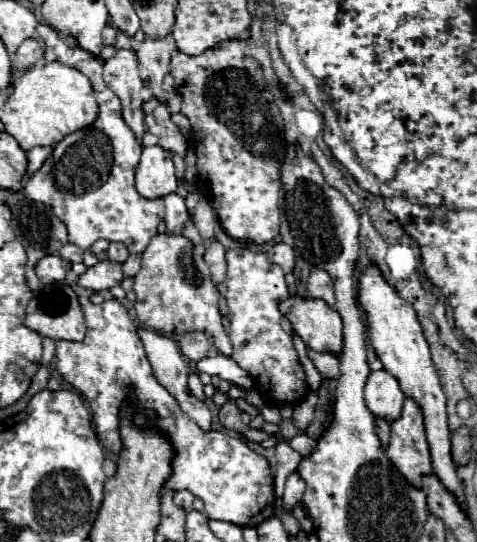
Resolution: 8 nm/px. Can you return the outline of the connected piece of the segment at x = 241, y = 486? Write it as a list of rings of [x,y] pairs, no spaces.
[[[105,300],[103,304],[87,302],[83,306],[87,334],[81,342],[57,340],[57,372],[79,390],[93,412],[93,424],[99,440],[119,454],[119,408],[129,398],[129,384],[135,386],[133,398],[141,408],[157,412],[157,420],[149,422],[137,416],[137,422],[157,426],[163,434],[169,434],[175,446],[173,474],[165,484],[165,490],[189,490],[205,502],[205,512],[213,520],[231,522],[237,526],[257,526],[275,512],[273,478],[269,476],[269,462],[253,452],[243,440],[231,438],[221,432],[203,432],[189,416],[177,406],[177,400],[157,382],[149,370],[149,360],[143,350],[143,342],[137,336],[137,326],[127,314],[127,308],[119,300]]]

